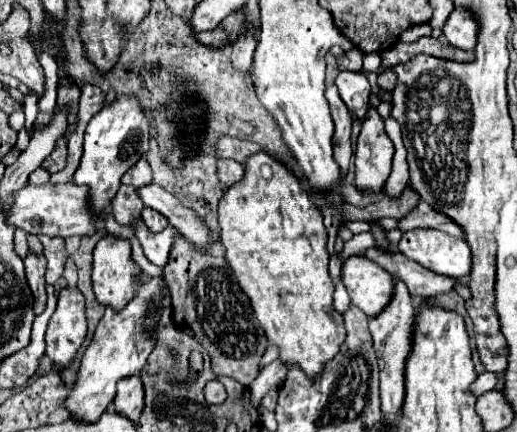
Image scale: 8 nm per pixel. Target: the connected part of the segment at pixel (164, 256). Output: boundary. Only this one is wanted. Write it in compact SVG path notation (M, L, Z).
M135 217L129 225L135 233L135 237L139 239L147 259L159 267L165 267L167 259L169 259L169 251L171 251L171 245L173 245L173 237L175 237L175 229L169 225L167 229L163 229L161 233L153 233L145 227L145 223Z

